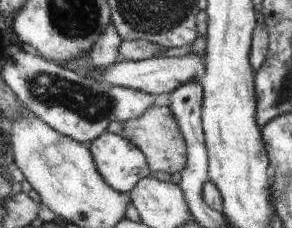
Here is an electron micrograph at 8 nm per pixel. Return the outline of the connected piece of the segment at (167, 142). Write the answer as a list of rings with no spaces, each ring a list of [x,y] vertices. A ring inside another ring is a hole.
[[[154,104],[146,113],[141,114],[138,118],[132,118],[131,121],[124,122],[122,126],[121,134],[143,151],[153,173],[168,172],[173,175],[175,172],[183,172],[183,169],[186,168],[187,142],[169,106]]]

